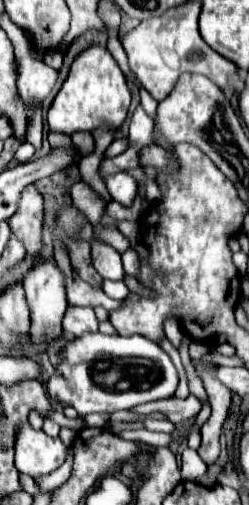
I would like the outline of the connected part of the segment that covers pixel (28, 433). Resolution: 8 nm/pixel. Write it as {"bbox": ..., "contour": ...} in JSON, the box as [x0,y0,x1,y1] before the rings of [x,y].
{"bbox":[16,422,66,478],"contour":[[[30,422],[18,424],[16,430],[16,468],[32,478],[56,470],[66,458],[66,446],[60,438],[50,438],[44,430],[34,430]]]}

